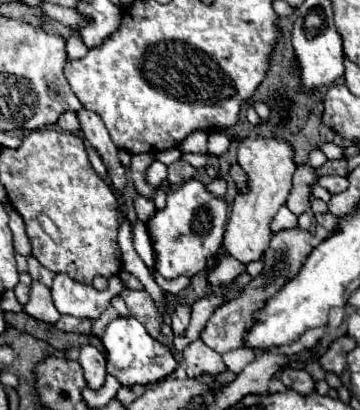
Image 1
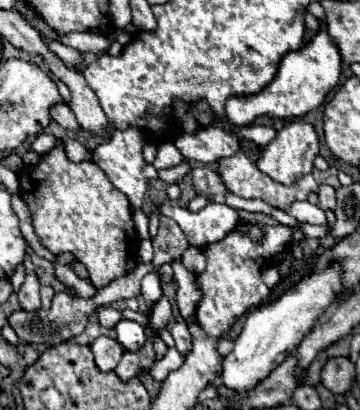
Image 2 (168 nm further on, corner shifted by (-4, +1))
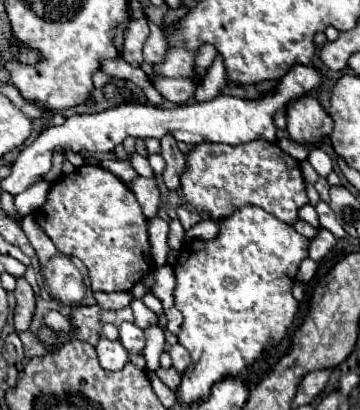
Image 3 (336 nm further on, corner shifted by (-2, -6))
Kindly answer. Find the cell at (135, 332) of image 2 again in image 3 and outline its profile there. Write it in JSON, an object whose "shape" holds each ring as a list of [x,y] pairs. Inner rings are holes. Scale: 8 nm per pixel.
{"shape":[[[121,323],[119,325],[119,341],[129,353],[141,353],[145,349],[145,335],[135,323]]]}

